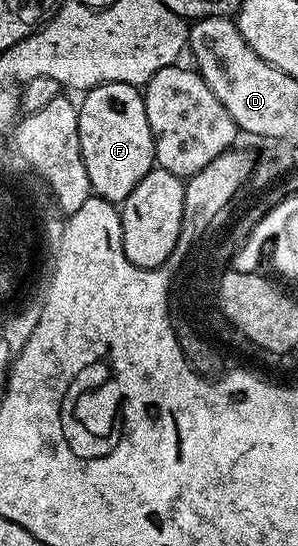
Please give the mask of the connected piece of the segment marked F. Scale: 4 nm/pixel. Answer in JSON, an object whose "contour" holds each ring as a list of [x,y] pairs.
{"contour":[[[107,83],[88,90],[82,98],[83,103],[78,104],[77,133],[92,192],[110,203],[122,204],[137,189],[137,181],[156,166],[143,91],[133,84]]]}

